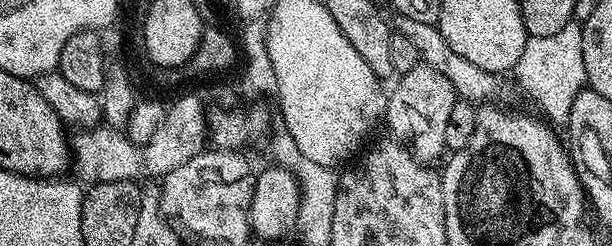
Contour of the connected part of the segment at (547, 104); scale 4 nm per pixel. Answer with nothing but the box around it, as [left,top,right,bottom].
[513,21,587,128]

